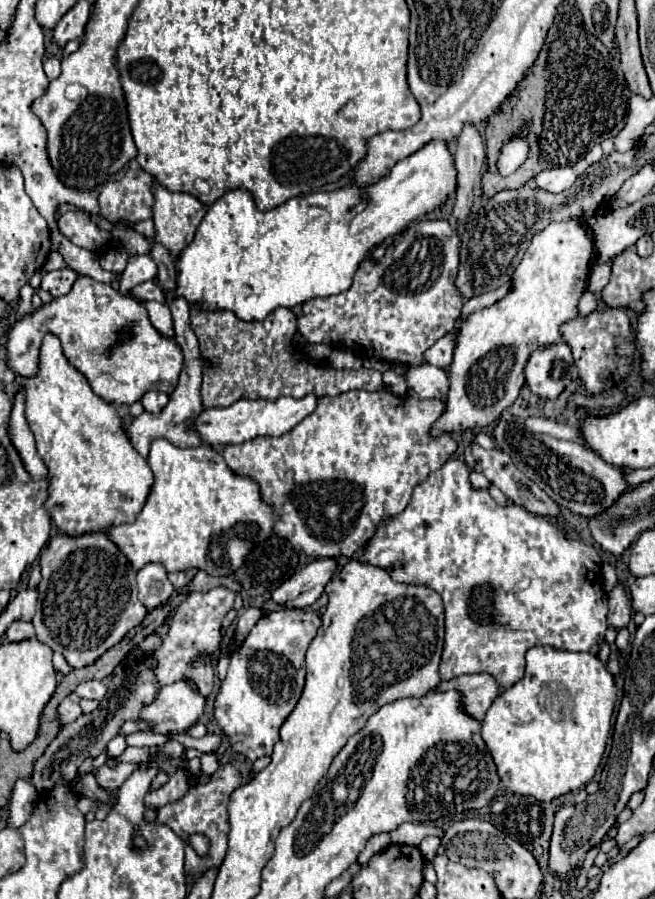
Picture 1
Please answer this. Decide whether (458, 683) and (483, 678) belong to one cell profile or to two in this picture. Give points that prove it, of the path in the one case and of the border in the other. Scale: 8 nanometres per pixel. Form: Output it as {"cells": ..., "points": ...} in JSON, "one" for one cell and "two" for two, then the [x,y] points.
{"cells":"one","points":[[470,684]]}

